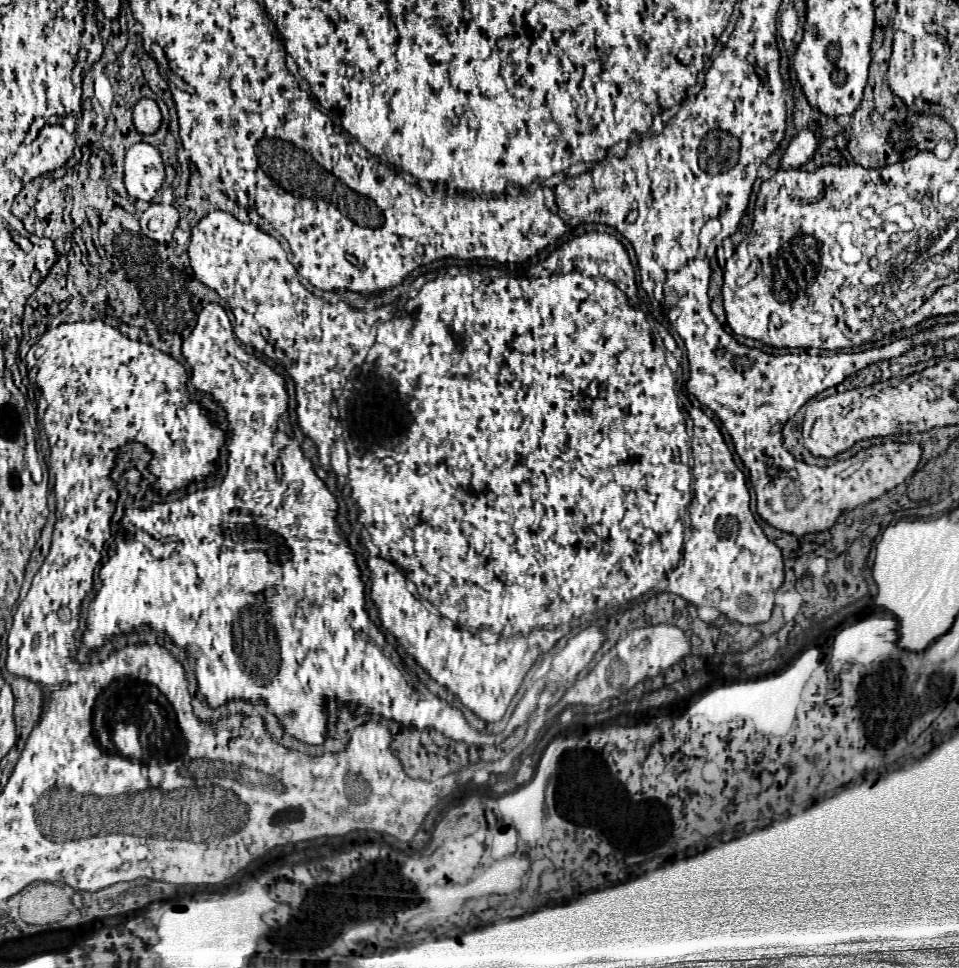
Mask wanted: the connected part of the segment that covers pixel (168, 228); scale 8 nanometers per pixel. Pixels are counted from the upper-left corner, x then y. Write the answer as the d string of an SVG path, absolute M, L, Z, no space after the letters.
M150 205L140 215L142 233L154 241L170 241L172 233L178 225L178 211L172 205Z

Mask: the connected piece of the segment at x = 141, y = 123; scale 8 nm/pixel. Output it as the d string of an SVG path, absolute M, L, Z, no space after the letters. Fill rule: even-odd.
M140 99L134 107L134 127L140 135L152 135L160 127L162 115L154 99Z

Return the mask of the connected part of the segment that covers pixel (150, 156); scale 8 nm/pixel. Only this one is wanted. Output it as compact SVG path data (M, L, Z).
M140 141L132 145L124 159L124 185L132 199L152 201L164 181L164 165L158 149Z

